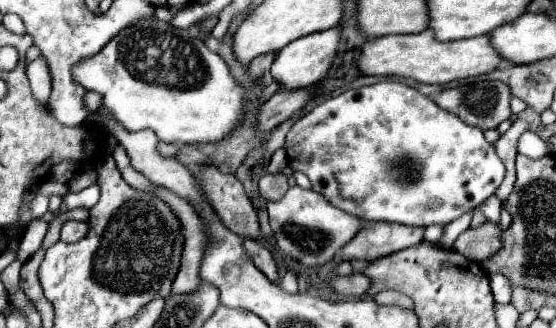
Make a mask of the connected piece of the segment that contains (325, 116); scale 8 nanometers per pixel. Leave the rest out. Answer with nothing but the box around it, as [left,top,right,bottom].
[285,80,505,226]

